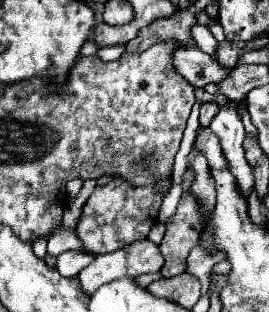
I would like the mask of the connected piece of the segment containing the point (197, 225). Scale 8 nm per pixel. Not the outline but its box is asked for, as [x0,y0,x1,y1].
[160,170,202,278]

